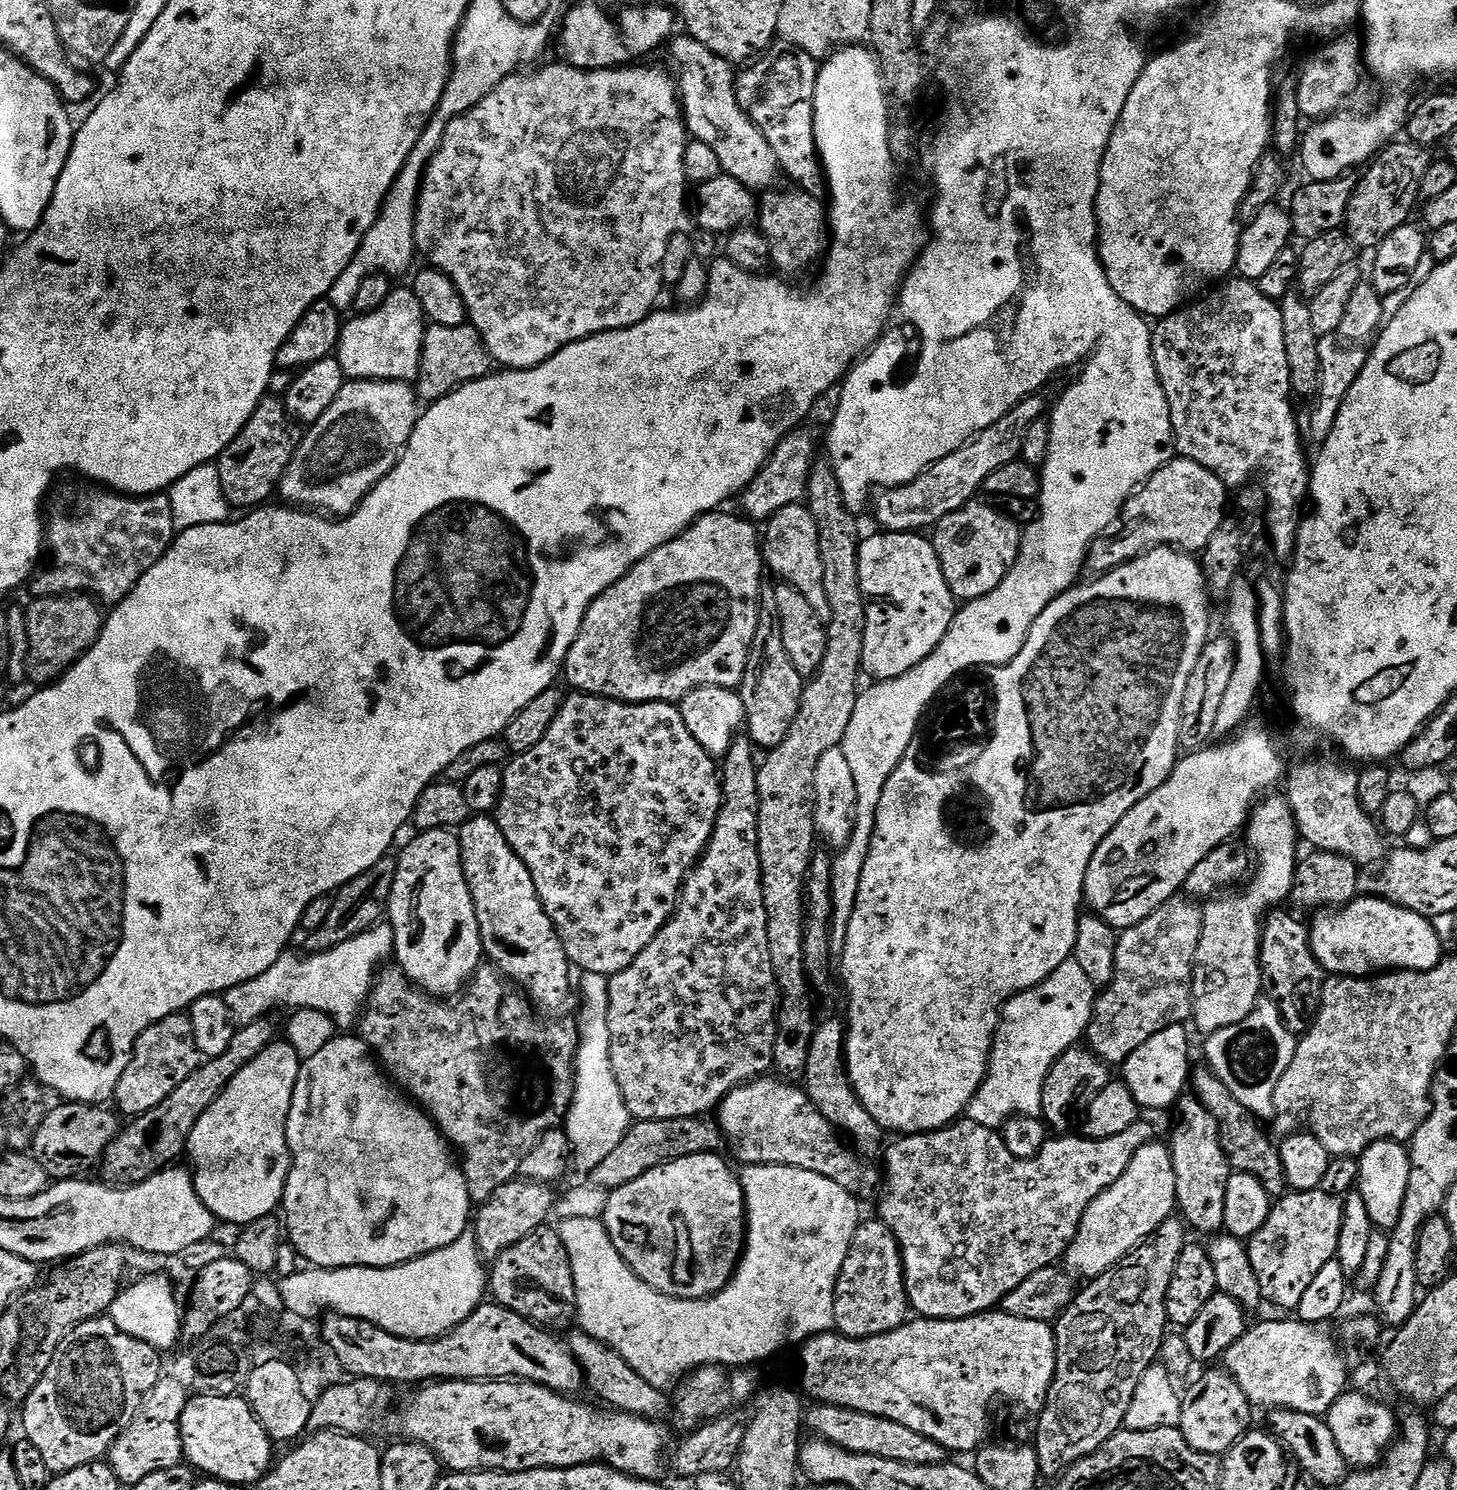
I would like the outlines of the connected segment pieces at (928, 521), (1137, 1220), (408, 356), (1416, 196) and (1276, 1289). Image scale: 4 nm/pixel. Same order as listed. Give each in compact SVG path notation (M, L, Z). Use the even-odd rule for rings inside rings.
M1040 394L1027 396L1022 402L1018 402L1018 406L998 418L994 426L979 432L968 443L954 450L954 454L931 464L909 484L877 491L874 508L876 504L876 520L881 524L879 527L886 532L928 530L939 520L946 518L946 514L952 514L954 510L973 503L975 496L972 495L975 492L977 495L983 489L986 478L990 478L994 470L1002 470L1002 466L1020 459L1024 432L1030 430L1032 423L1045 415L1042 397Z
M1153 1142L1142 1146L1130 1166L1086 1210L1078 1234L1072 1239L1066 1253L1069 1273L1077 1277L1099 1278L1115 1268L1128 1253L1139 1248L1148 1237L1177 1211L1175 1172L1171 1150L1167 1143ZM1173 1211L1173 1212L1172 1212ZM1077 1272L1077 1273L1076 1273Z
M393 287L390 298L378 306L378 310L370 310L353 315L353 320L343 325L340 330L340 341L336 343L334 353L335 360L340 363L345 377L348 380L402 380L415 381L420 369L422 358L422 342L424 341L424 329L426 321L422 302L412 292L411 287Z
M1393 142L1383 149L1367 165L1364 177L1356 180L1356 189L1350 198L1346 231L1348 239L1357 249L1375 250L1382 241L1398 226L1409 223L1413 219L1412 211L1420 200L1420 183L1426 178L1426 170L1434 163L1429 149L1411 142Z
M1320 1188L1309 1192L1289 1191L1271 1205L1265 1224L1247 1241L1250 1264L1254 1266L1254 1274L1258 1274L1258 1286L1262 1286L1262 1294L1267 1303L1272 1303L1276 1308L1295 1310L1298 1302L1302 1302L1310 1281L1318 1275L1318 1270L1322 1270L1326 1262L1336 1259L1343 1213L1341 1197L1321 1191Z

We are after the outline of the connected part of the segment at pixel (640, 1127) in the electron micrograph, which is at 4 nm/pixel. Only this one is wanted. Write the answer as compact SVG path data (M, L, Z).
M678 1118L677 1120L637 1120L629 1128L627 1134L594 1166L590 1174L591 1183L599 1188L621 1188L626 1182L634 1182L634 1178L642 1178L650 1170L667 1164L669 1160L686 1158L699 1152L716 1152L722 1144L722 1133L715 1123L708 1118Z

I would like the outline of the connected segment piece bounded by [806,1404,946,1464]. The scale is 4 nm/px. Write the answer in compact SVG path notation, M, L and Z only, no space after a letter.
M820 1404L809 1411L806 1424L816 1428L815 1435L821 1440L829 1440L839 1448L845 1448L858 1454L874 1454L874 1458L890 1458L894 1462L907 1464L943 1464L946 1453L934 1438L926 1438L926 1434L917 1434L899 1422L890 1422L886 1418L878 1418L874 1414L862 1414L849 1408L839 1408L833 1404Z

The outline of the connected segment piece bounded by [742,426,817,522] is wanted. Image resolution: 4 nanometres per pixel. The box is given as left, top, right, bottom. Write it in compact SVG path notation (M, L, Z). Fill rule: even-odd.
M807 427L795 428L780 441L778 447L768 455L762 470L751 480L742 493L743 515L753 522L766 522L778 510L791 504L799 504L808 494L808 476L814 467L816 440L807 432Z

